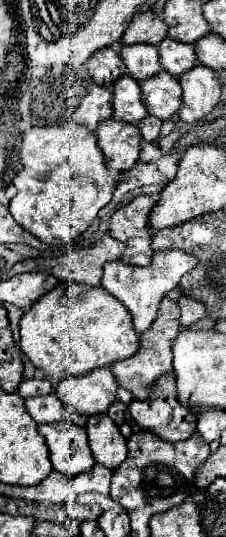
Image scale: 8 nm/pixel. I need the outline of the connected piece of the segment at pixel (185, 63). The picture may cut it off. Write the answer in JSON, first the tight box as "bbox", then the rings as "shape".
{"bbox":[157,38,195,78],"shape":[[[165,38],[163,42],[157,44],[159,48],[159,60],[163,70],[171,72],[171,76],[179,78],[183,72],[191,70],[195,66],[195,52],[193,52],[193,44],[183,44],[171,38]]]}

